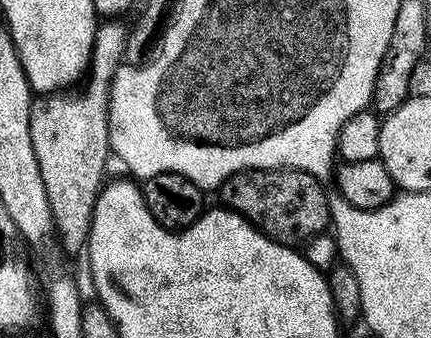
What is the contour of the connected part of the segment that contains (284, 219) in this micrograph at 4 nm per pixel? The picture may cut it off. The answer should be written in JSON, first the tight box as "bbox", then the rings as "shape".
{"bbox":[218,168,330,246],"shape":[[[251,168],[224,179],[218,189],[219,203],[246,217],[274,242],[303,246],[330,224],[330,196],[320,184],[323,184],[321,177],[296,168]]]}

